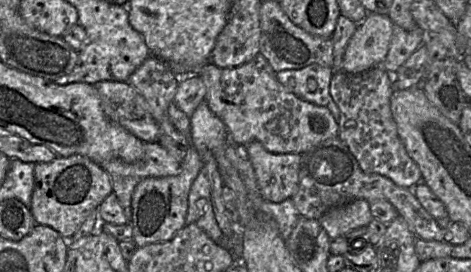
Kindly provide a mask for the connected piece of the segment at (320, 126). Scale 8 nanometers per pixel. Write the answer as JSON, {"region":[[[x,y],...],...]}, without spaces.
{"region":[[[263,55],[232,68],[219,68],[213,63],[205,64],[198,72],[206,86],[204,101],[209,109],[224,123],[230,142],[245,147],[251,141],[259,141],[263,147],[276,154],[302,154],[321,142],[338,137],[339,123],[325,106],[305,101],[287,90],[276,77],[276,72]]]}

